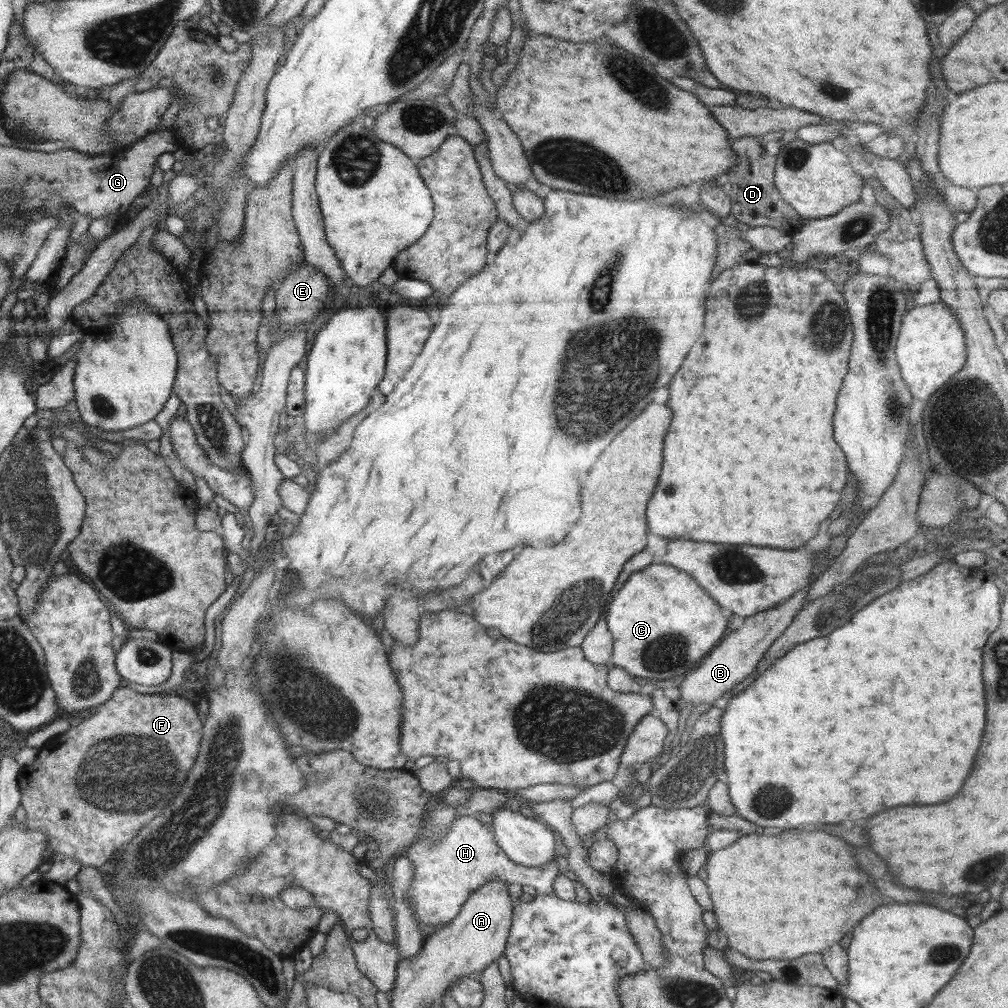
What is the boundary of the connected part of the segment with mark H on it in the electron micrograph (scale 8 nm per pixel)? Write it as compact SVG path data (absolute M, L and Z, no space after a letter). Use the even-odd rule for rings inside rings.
M477 815L454 818L450 829L438 841L416 840L404 853L414 866L407 893L413 912L418 916L416 919L424 925L437 927L456 918L468 897L486 882L504 880L509 885L518 883L522 887L534 887L537 894L552 895L552 884L560 872L555 858L538 867L512 862L496 844L494 833L478 820Z

